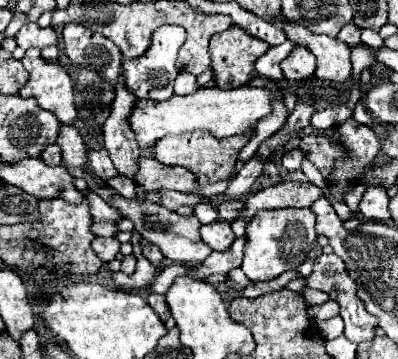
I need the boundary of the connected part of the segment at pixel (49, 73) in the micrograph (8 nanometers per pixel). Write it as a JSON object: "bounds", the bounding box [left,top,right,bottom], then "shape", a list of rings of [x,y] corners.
{"bounds":[18,48,76,124],"shape":[[[32,48],[22,58],[24,68],[30,72],[30,80],[18,92],[22,98],[36,98],[36,102],[54,112],[62,124],[72,124],[76,118],[74,84],[64,68],[46,62],[38,48]]]}

